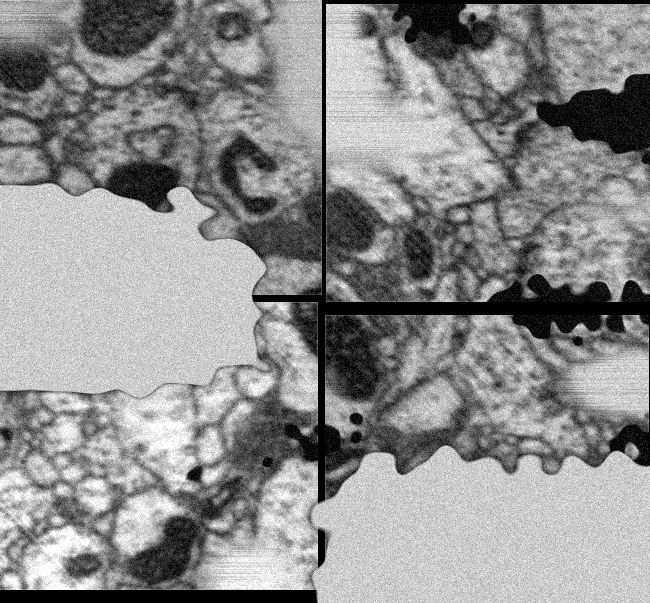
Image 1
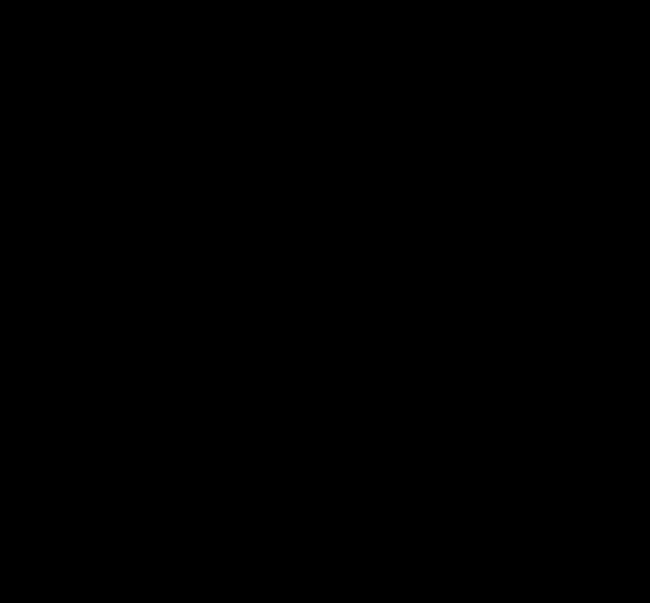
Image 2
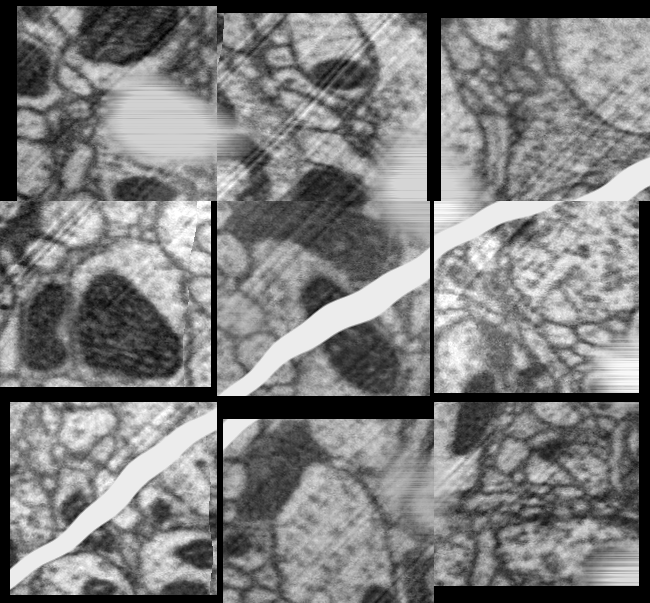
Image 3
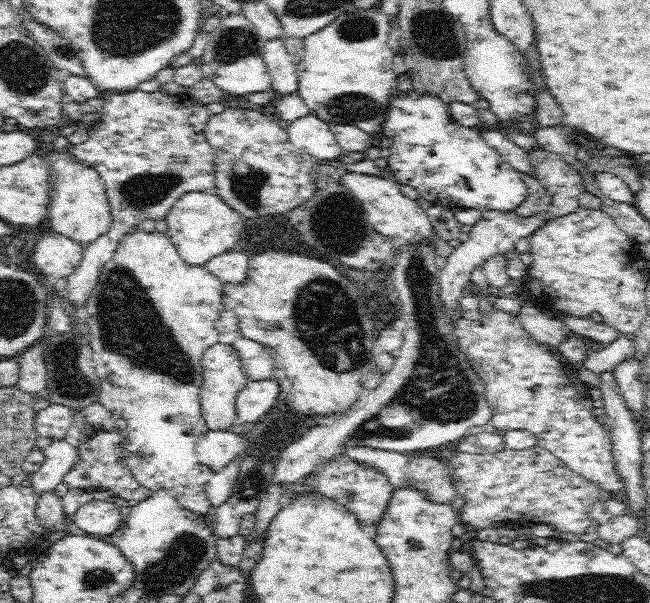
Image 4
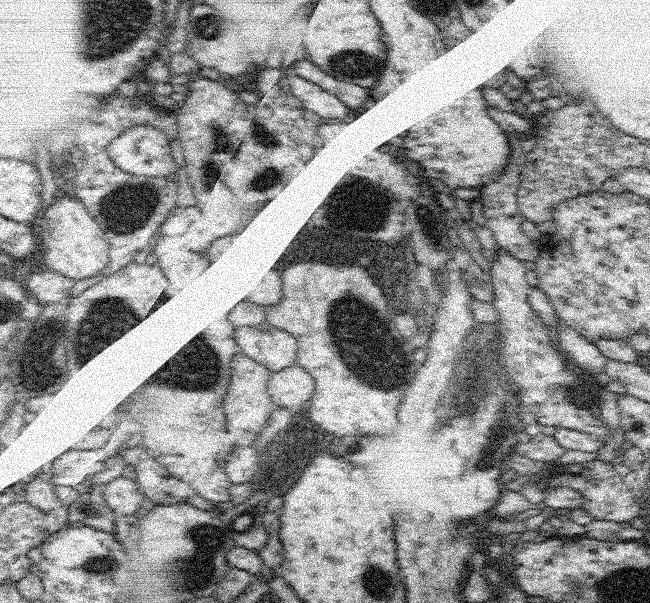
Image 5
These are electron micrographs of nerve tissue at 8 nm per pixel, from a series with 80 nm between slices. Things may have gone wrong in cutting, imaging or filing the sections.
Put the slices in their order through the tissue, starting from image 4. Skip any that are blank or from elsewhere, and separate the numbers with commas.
4, 1, 5, 3

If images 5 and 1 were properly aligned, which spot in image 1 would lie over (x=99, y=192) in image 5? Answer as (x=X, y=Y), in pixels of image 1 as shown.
(x=108, y=172)

